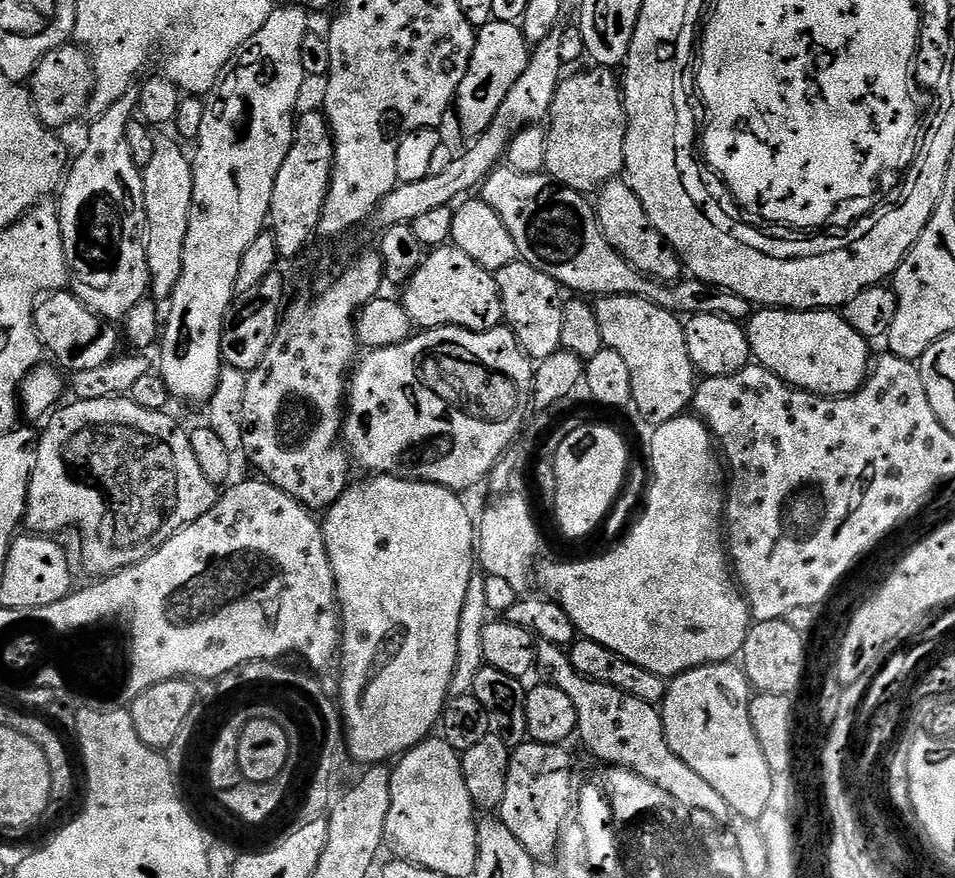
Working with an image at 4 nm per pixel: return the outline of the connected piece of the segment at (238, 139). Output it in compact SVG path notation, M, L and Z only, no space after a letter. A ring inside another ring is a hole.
M303 6L273 7L270 18L266 18L266 26L262 26L262 30L258 30L247 47L235 57L234 63L227 69L226 75L216 85L206 103L196 146L199 147L196 156L194 152L192 166L194 198L186 230L186 250L182 254L182 278L172 291L172 309L166 312L166 323L162 328L164 349L160 352L158 375L166 382L169 393L175 399L177 396L180 400L204 404L215 397L220 387L220 377L225 367L222 334L238 296L238 266L242 266L242 254L250 250L250 242L254 242L254 238L258 238L269 223L268 211L276 175L278 170L282 170L282 162L286 162L286 154L290 154L294 117L297 115L296 103L304 92L306 82L302 50L303 40L310 32L308 16L309 9Z

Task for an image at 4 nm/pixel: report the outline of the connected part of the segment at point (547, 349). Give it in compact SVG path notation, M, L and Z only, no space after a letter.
M519 258L502 266L495 277L507 327L511 328L524 353L536 362L550 358L561 349L562 342L564 300L560 285L550 278L550 274L542 274L542 270L525 264Z

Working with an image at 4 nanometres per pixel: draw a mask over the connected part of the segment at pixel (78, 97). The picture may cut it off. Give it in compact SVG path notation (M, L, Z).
M69 42L46 54L46 58L42 58L32 71L30 81L32 105L38 118L50 130L61 130L74 123L92 103L93 83L92 61L83 47Z

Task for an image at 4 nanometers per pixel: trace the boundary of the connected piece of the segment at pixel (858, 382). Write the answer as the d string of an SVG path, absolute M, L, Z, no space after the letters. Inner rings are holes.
M761 307L759 310L753 311L752 315L748 317L746 321L746 331L755 363L759 365L759 367L766 369L767 372L774 373L774 375L776 375L779 380L783 380L784 383L791 384L793 388L800 388L804 392L813 392L816 396L825 398L849 396L850 393L859 390L859 388L863 386L864 381L868 378L870 371L870 356L868 360L869 341L865 340L862 334L858 334L858 330L854 330L854 326L850 326L850 322L846 322L839 311L817 310L814 312L793 312L786 308Z

